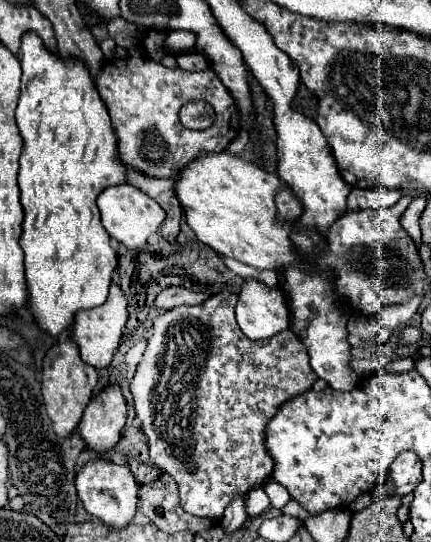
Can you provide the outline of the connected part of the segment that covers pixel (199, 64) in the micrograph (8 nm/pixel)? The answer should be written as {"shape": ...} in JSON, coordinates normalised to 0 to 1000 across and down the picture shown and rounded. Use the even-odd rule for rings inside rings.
{"shape":[[[434,94],[411,101],[411,120],[429,131],[471,131],[480,127],[480,109],[462,94]]]}

